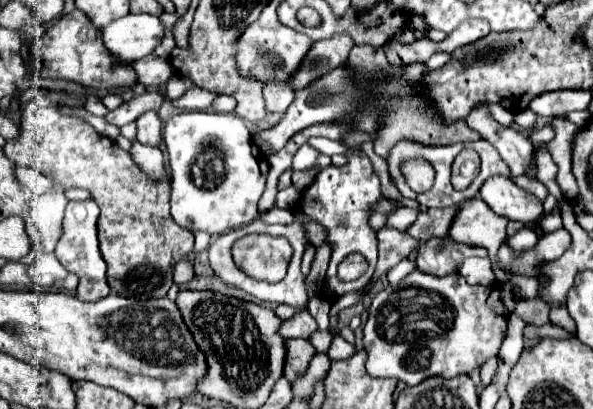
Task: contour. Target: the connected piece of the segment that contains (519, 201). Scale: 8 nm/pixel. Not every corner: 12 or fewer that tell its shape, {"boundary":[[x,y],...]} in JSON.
{"boundary":[[492,176],[482,200],[522,224],[542,216],[542,202],[512,178]]}

